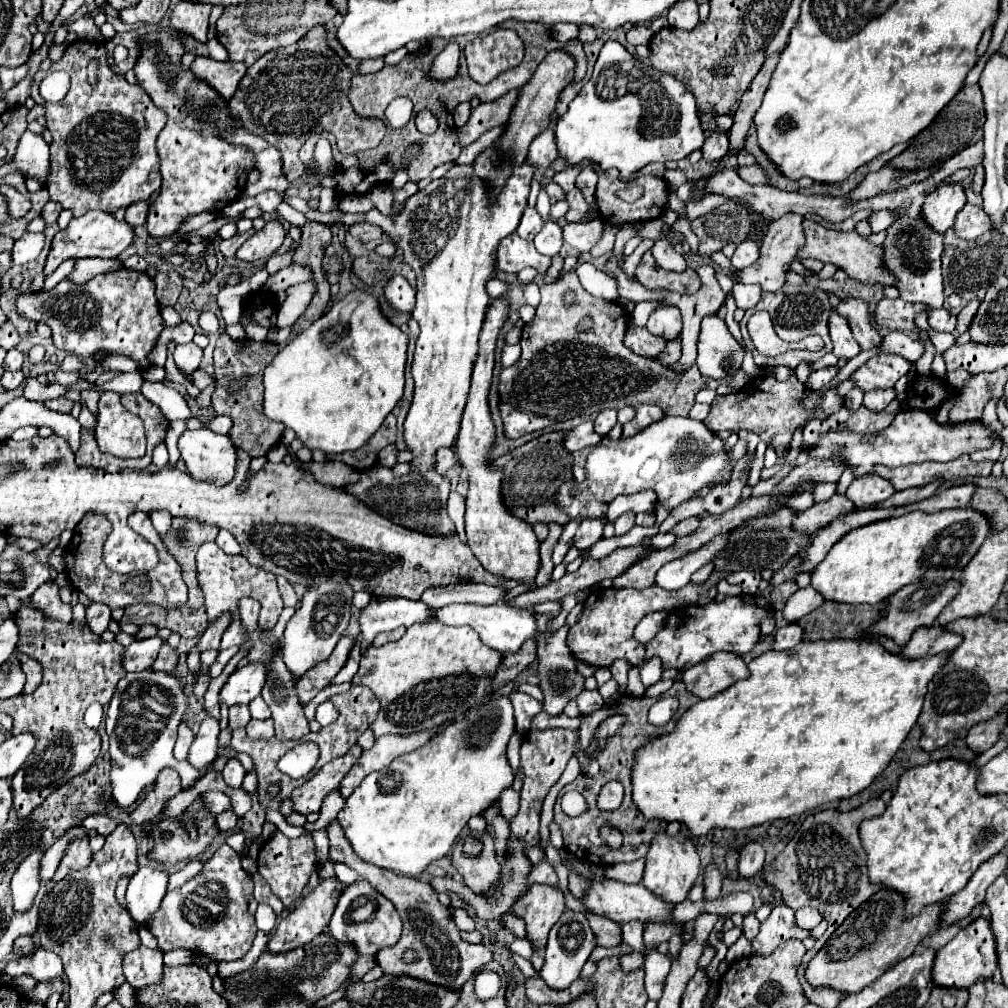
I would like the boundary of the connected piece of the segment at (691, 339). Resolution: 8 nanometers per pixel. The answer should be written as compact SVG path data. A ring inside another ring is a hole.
M698 266L696 272L698 272L698 276L700 276L700 280L702 280L702 288L700 288L696 294L692 294L692 296L664 296L664 298L660 298L660 300L640 302L640 304L636 304L636 308L634 308L634 312L632 312L634 324L636 324L636 326L644 326L646 320L648 320L648 314L652 314L652 310L656 310L658 306L668 306L668 304L670 304L670 306L676 306L676 308L680 310L682 320L684 320L684 328L682 328L682 356L680 356L680 360L674 364L674 372L678 372L678 374L680 374L680 372L686 372L690 366L696 364L696 342L698 342L698 330L700 330L702 318L704 318L704 316L710 316L710 314L716 314L718 308L720 308L720 306L724 304L724 300L726 300L724 292L722 292L722 288L720 288L716 276L714 276L714 268L712 268L712 266Z

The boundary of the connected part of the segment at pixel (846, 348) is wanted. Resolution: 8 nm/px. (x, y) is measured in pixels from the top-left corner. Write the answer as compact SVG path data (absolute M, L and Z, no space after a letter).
M836 312L830 314L830 338L832 338L832 344L834 344L834 356L836 358L854 358L856 354L860 354L860 346L858 342L854 340L852 336L852 330L846 322L846 318L840 318Z

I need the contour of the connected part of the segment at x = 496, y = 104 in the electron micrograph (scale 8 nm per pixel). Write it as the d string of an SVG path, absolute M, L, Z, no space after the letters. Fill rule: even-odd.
M519 89L511 90L498 101L481 103L480 106L472 108L472 116L470 116L468 124L458 130L460 144L468 146L480 134L488 132L494 126L502 126L504 122L508 122L508 116L518 98L519 91Z

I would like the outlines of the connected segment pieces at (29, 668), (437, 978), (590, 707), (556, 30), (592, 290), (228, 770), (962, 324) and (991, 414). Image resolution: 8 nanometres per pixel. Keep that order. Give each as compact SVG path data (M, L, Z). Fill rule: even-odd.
M18 652L16 658L18 658L20 666L22 666L22 672L26 674L26 684L24 684L22 694L30 694L30 692L34 692L38 688L38 684L42 680L42 668L40 668L40 664L34 658L30 658L26 654Z
M336 818L326 826L326 832L328 832L328 840L330 840L328 860L332 864L340 862L340 864L346 864L352 870L356 870L374 890L378 890L382 896L386 896L394 904L396 912L400 914L404 930L402 930L402 938L398 942L398 946L382 948L376 954L376 964L382 968L384 974L388 974L388 976L410 976L410 978L418 978L418 980L424 980L424 982L430 982L436 986L444 986L450 990L462 990L462 986L474 974L478 974L488 962L492 962L492 952L488 946L468 944L468 942L460 940L456 924L448 918L448 908L438 902L436 892L430 884L420 882L418 878L394 874L392 870L382 870L378 866L372 866L372 864L360 860L354 854L354 850L350 848L348 840L344 838L342 828L340 828ZM410 948L420 954L420 960L416 964L404 964L400 960L402 952L406 952Z
M582 690L582 694L578 694L578 706L580 706L582 714L592 714L594 710L604 706L604 700L598 690L592 690L592 692Z
M554 24L554 26L550 28L550 32L552 32L552 36L554 36L560 44L578 40L578 26L574 26L574 24Z
M580 264L580 266L576 268L576 274L578 274L578 278L580 278L582 288L584 288L588 294L598 296L598 298L604 298L604 300L616 300L616 298L618 298L616 280L604 274L604 272L596 270L592 264Z
M232 758L232 760L226 764L226 768L222 770L222 776L224 776L224 782L226 782L230 788L240 788L246 772L244 772L240 760L238 760L238 758Z
M978 298L971 300L958 314L956 329L960 334L966 332L975 316L981 301Z
M990 400L990 402L986 404L986 408L984 408L984 416L982 416L982 422L986 422L988 426L994 426L996 430L1000 430L1002 424L998 422L998 416L996 416L996 404L998 404L998 400Z

